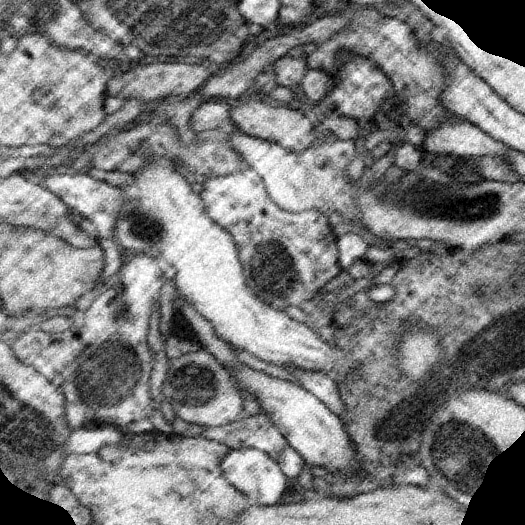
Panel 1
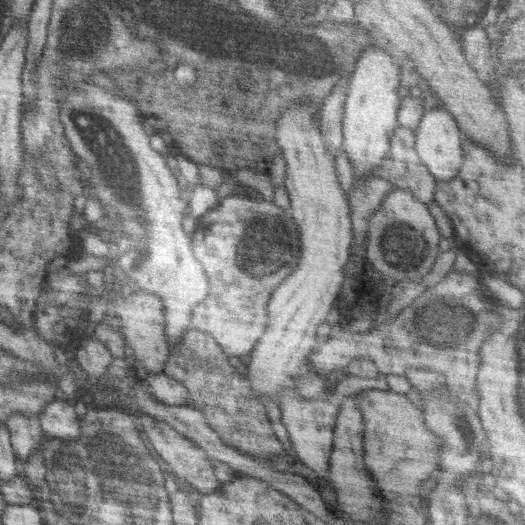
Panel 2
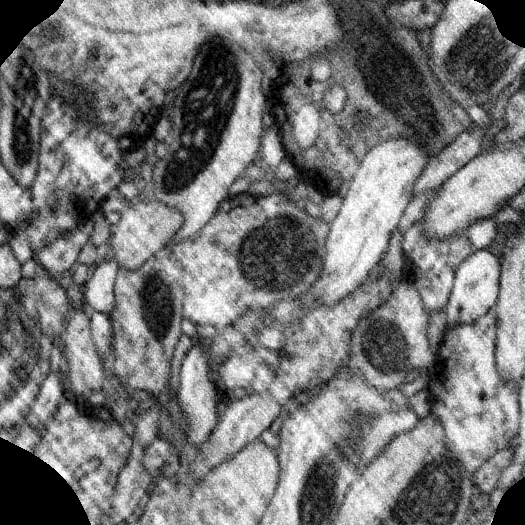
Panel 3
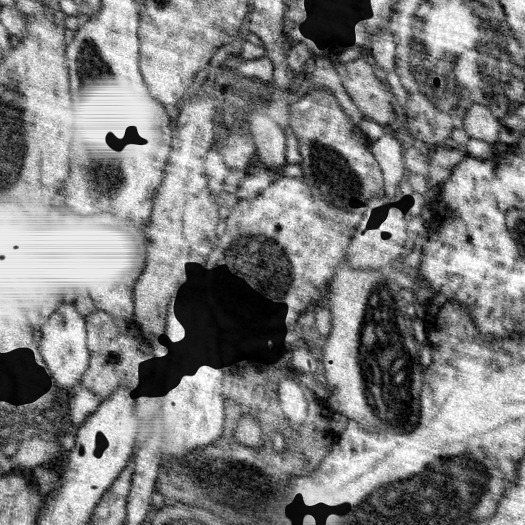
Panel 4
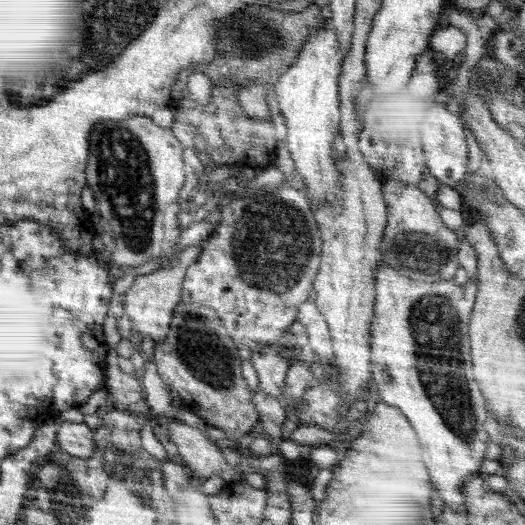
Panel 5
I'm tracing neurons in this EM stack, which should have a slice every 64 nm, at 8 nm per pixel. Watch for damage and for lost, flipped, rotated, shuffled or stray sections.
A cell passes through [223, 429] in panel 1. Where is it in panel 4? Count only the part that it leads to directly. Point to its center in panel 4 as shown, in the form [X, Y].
[118, 354]

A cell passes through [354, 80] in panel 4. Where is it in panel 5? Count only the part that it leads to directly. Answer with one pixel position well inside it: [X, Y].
[201, 455]

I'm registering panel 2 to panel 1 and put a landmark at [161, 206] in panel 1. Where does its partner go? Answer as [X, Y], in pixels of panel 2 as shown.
[277, 378]

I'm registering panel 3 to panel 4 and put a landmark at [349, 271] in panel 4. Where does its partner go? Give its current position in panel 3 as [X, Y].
[192, 212]

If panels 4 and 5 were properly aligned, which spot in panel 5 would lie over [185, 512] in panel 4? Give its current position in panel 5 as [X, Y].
[297, 3]

